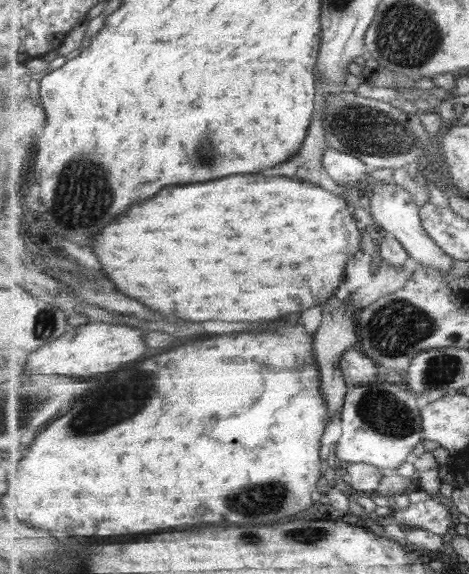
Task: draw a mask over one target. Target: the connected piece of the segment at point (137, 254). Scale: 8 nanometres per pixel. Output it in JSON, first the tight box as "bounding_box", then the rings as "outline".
{"bounding_box":[93,175,363,321],"outline":[[[231,175],[225,179],[217,179],[215,183],[193,183],[193,185],[173,185],[165,187],[157,197],[145,199],[145,201],[135,201],[129,211],[125,211],[121,217],[113,219],[93,241],[93,251],[99,257],[99,263],[103,265],[105,273],[117,283],[117,289],[123,293],[129,293],[131,299],[137,299],[145,303],[153,311],[161,311],[161,315],[173,319],[173,309],[175,317],[185,319],[185,321],[275,321],[281,319],[289,313],[301,313],[309,307],[323,305],[331,293],[343,283],[345,277],[345,265],[347,261],[359,253],[359,243],[363,231],[355,225],[355,217],[352,209],[347,205],[345,199],[341,199],[337,192],[327,193],[325,189],[317,187],[318,184],[306,182],[299,183],[287,177],[263,177],[263,175]]]}

